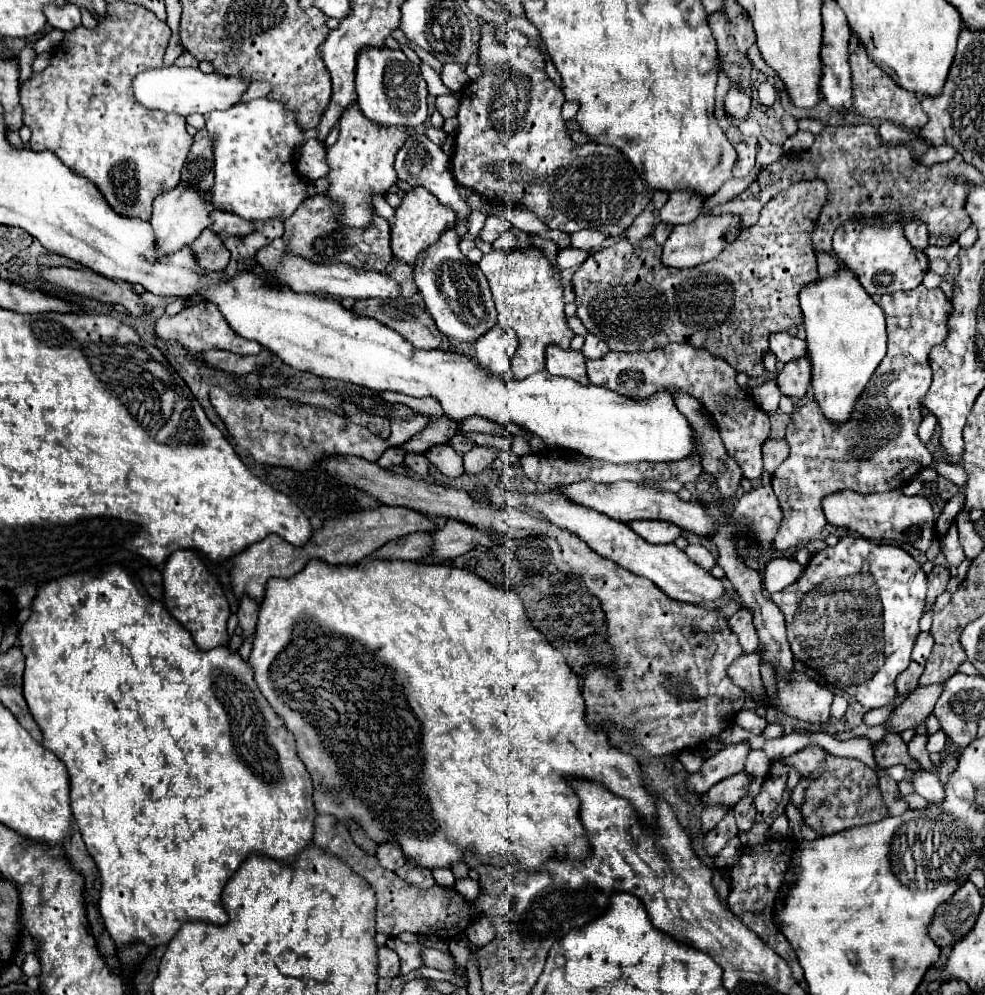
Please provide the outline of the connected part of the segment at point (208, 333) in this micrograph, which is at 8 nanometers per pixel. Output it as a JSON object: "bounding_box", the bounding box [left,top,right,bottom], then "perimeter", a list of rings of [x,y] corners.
{"bounding_box":[155,301,263,355],"perimeter":[[[201,301],[197,305],[189,305],[177,315],[163,313],[157,319],[157,323],[155,323],[155,333],[161,339],[175,341],[179,345],[185,345],[189,351],[197,351],[197,353],[207,351],[207,349],[223,349],[223,351],[231,351],[231,353],[239,353],[239,355],[257,355],[263,349],[257,341],[249,341],[249,339],[237,335],[229,327],[225,317],[221,315],[219,307],[215,303],[209,303],[209,301]]]}

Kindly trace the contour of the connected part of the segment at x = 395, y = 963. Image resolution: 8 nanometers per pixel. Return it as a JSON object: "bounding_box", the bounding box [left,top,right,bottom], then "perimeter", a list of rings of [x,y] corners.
{"bounding_box":[377,947,399,977],"perimeter":[[[379,947],[377,959],[379,959],[379,971],[377,971],[379,977],[397,977],[399,975],[399,957],[393,949]]]}

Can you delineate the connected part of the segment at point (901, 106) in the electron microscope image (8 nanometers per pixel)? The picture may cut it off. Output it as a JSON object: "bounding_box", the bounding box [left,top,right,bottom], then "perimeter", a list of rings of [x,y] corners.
{"bounding_box":[849,45,927,127],"perimeter":[[[859,45],[851,57],[849,57],[851,73],[853,73],[853,95],[855,95],[855,113],[867,117],[867,119],[891,119],[895,123],[907,125],[907,127],[923,127],[927,123],[927,115],[921,111],[921,101],[915,93],[905,91],[897,87],[897,83],[883,73],[879,67],[875,67],[869,57],[865,55],[865,49]]]}

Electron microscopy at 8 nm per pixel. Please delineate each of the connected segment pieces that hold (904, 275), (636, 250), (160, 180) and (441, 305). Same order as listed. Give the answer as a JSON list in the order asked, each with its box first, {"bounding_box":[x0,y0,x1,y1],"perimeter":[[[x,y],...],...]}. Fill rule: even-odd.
[{"bounding_box":[833,219,929,295],"perimeter":[[[851,219],[849,223],[841,225],[835,231],[833,251],[837,259],[843,263],[843,267],[849,269],[859,279],[859,283],[869,295],[883,295],[899,289],[915,289],[917,285],[921,285],[923,275],[929,269],[927,255],[917,251],[905,239],[903,227],[897,223],[889,229],[883,229],[883,227],[865,225],[859,219]]]},{"bounding_box":[571,179,827,377],"perimeter":[[[821,179],[791,185],[773,197],[761,209],[759,221],[741,231],[741,235],[729,243],[717,259],[701,267],[687,269],[687,277],[685,269],[671,269],[661,263],[661,247],[653,241],[653,237],[645,239],[645,243],[639,247],[619,239],[617,243],[595,251],[575,271],[571,285],[575,294],[577,317],[593,335],[605,341],[611,351],[633,353],[665,347],[673,341],[689,343],[697,349],[707,349],[719,359],[725,359],[735,371],[759,377],[765,371],[761,355],[769,349],[769,335],[787,331],[793,325],[801,325],[803,313],[799,307],[799,293],[803,287],[819,279],[817,259],[811,247],[811,229],[825,203],[825,195],[827,187]]]},{"bounding_box":[21,1,193,221],"perimeter":[[[125,1],[111,3],[109,13],[123,13],[123,17],[107,15],[95,29],[81,25],[73,33],[65,33],[65,39],[53,49],[53,59],[45,71],[33,73],[33,77],[21,85],[23,123],[31,129],[27,147],[31,151],[55,153],[75,175],[95,183],[115,213],[149,221],[153,201],[161,193],[177,187],[193,137],[185,131],[185,117],[149,111],[133,99],[131,91],[133,75],[163,65],[163,55],[171,39],[169,25],[159,21],[149,9]]]},{"bounding_box":[413,229,497,341],"perimeter":[[[449,229],[437,243],[419,255],[413,267],[415,285],[431,313],[437,329],[457,341],[473,341],[485,335],[497,323],[497,309],[489,291],[489,283],[479,265],[469,263],[459,251],[459,237]]]}]

